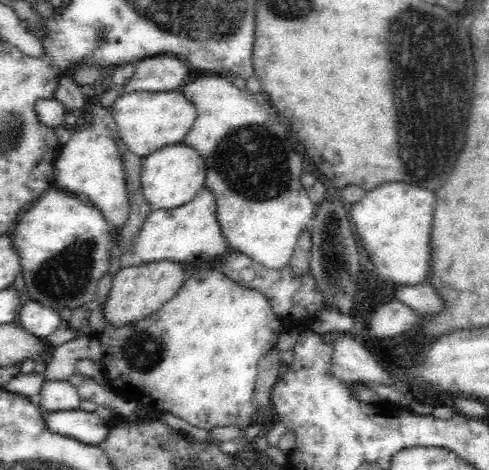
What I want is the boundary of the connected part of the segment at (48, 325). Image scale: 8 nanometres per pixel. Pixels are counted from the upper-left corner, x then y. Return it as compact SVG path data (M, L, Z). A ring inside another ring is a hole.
M26 300L19 306L16 324L35 337L46 339L60 328L62 318L58 311L36 300Z

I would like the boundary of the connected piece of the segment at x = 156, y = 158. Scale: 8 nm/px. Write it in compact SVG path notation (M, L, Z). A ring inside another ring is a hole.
M184 141L150 153L141 168L141 188L151 210L173 209L190 202L205 188L206 165L198 151Z

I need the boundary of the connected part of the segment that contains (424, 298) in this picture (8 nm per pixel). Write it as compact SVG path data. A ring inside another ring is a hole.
M428 282L412 286L397 285L393 290L395 298L412 308L420 318L436 316L443 309L443 298Z

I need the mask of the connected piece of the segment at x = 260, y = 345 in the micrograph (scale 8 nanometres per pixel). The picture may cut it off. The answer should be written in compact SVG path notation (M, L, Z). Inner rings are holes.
M204 268L194 270L192 276L182 283L178 292L168 302L165 302L160 307L160 310L156 310L154 314L150 314L146 319L122 327L112 327L112 325L107 324L100 334L93 334L92 336L90 334L89 339L98 340L102 344L102 356L99 362L102 364L102 371L104 371L104 377L106 377L105 384L108 384L112 391L120 394L126 400L146 406L149 411L158 415L171 412L174 416L186 420L188 424L209 431L212 428L216 428L216 426L237 426L244 428L252 423L252 418L254 417L252 398L254 398L254 388L256 386L258 361L274 348L274 344L277 344L277 338L282 331L282 325L282 320L272 310L271 304L268 302L265 294L258 292L255 288L242 286L241 283L230 280L221 270Z

